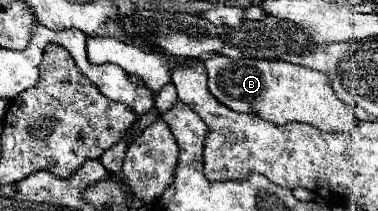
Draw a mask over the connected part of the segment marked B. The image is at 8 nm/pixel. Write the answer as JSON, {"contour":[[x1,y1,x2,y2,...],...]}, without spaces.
{"contour":[[211,54,205,66,209,76,209,92,235,112,251,112,279,126,287,122,307,122,327,132,347,132,357,126,353,108,335,96,331,80,323,72,289,64,285,60,233,60,221,54]]}

